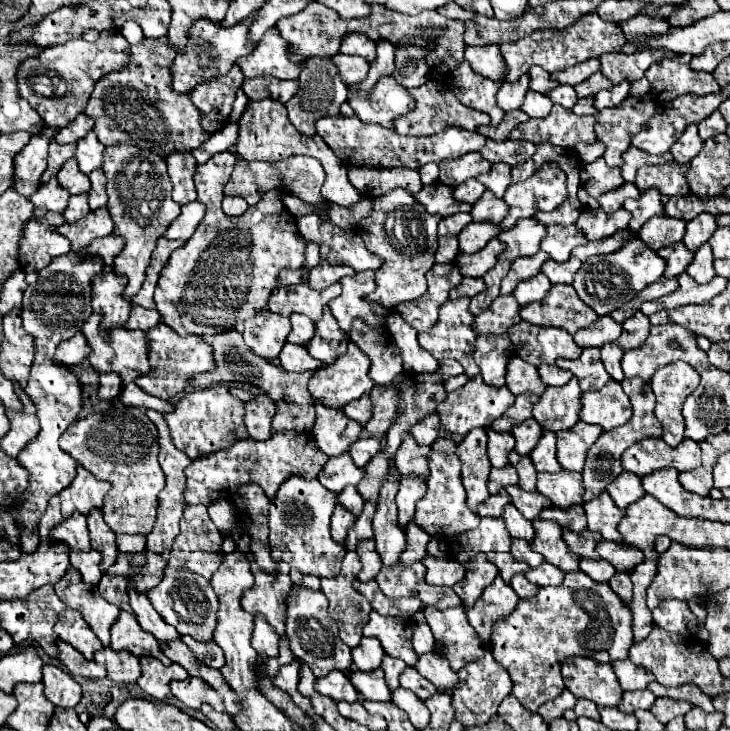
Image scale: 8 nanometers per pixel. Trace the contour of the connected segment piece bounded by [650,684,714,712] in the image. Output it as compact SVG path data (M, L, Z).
M656 684L650 686L652 692L656 696L666 696L666 698L674 698L674 700L684 700L684 702L690 702L706 712L714 712L714 704L712 704L712 698L706 696L700 688L692 686L692 684L682 684L682 686L676 686L676 688L658 688Z

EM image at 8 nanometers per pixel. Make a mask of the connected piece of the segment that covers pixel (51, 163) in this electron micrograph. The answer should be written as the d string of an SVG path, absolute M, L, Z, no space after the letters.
M52 140L50 144L50 156L48 156L48 170L44 172L44 176L40 178L40 182L48 182L50 176L56 176L62 168L62 164L72 158L76 152L76 144L68 144L68 146L60 146Z

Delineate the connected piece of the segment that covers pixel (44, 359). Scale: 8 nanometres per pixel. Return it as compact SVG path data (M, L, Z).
M68 252L64 256L56 256L46 268L38 272L38 280L30 284L24 292L24 304L22 304L22 326L26 332L34 336L34 346L36 346L36 356L34 364L30 370L30 378L26 384L28 396L36 404L36 414L40 420L40 432L38 436L20 452L18 460L28 468L30 472L30 482L28 488L22 494L22 506L26 514L14 514L16 522L24 528L24 538L22 538L22 550L32 552L36 544L30 544L28 536L34 536L36 524L40 522L40 516L44 514L48 500L62 492L76 476L76 466L78 462L60 448L58 438L62 432L72 426L78 420L78 414L82 410L82 384L76 378L76 374L64 366L54 362L54 348L72 336L76 336L82 330L82 324L90 318L92 314L92 280L94 276L104 274L104 262L96 254L76 254Z

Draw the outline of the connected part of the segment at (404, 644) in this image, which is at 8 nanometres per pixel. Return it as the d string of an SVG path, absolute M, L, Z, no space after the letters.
M370 612L370 620L364 626L364 636L378 638L388 656L400 658L408 666L416 666L418 662L418 654L412 648L412 632L414 622L396 616L382 616L378 612Z

